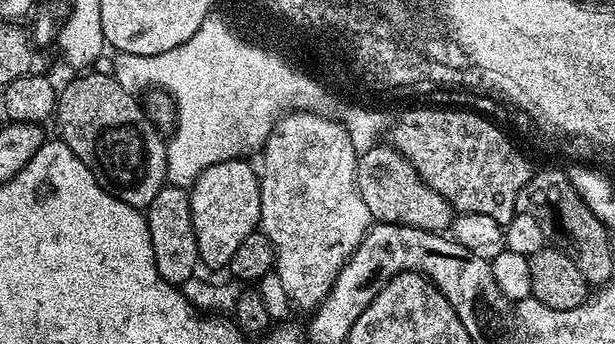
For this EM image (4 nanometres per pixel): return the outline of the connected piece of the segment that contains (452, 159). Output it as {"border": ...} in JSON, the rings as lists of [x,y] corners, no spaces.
{"border":[[[447,108],[410,109],[407,113],[400,114],[398,122],[395,125],[393,122],[389,130],[389,144],[402,153],[408,163],[412,163],[424,183],[435,189],[453,210],[459,214],[488,215],[505,227],[516,214],[516,195],[520,195],[520,191],[529,183],[532,168],[530,169],[529,163],[526,162],[525,155],[506,138],[507,130],[495,124],[490,117],[469,108]]]}

